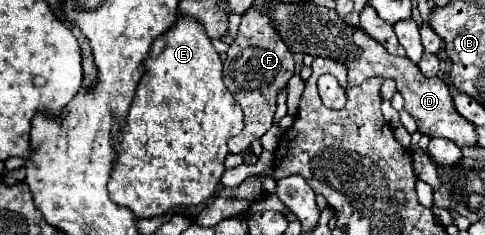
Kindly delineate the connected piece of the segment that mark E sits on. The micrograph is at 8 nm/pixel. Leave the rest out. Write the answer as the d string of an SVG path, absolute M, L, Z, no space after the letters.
M178 19L164 35L156 37L150 57L144 61L144 75L136 87L126 125L118 131L118 163L108 183L110 199L128 207L136 217L150 219L166 213L172 207L192 207L208 201L222 173L228 155L228 139L244 129L242 109L222 81L222 61L210 43L208 35L194 23L194 19Z

